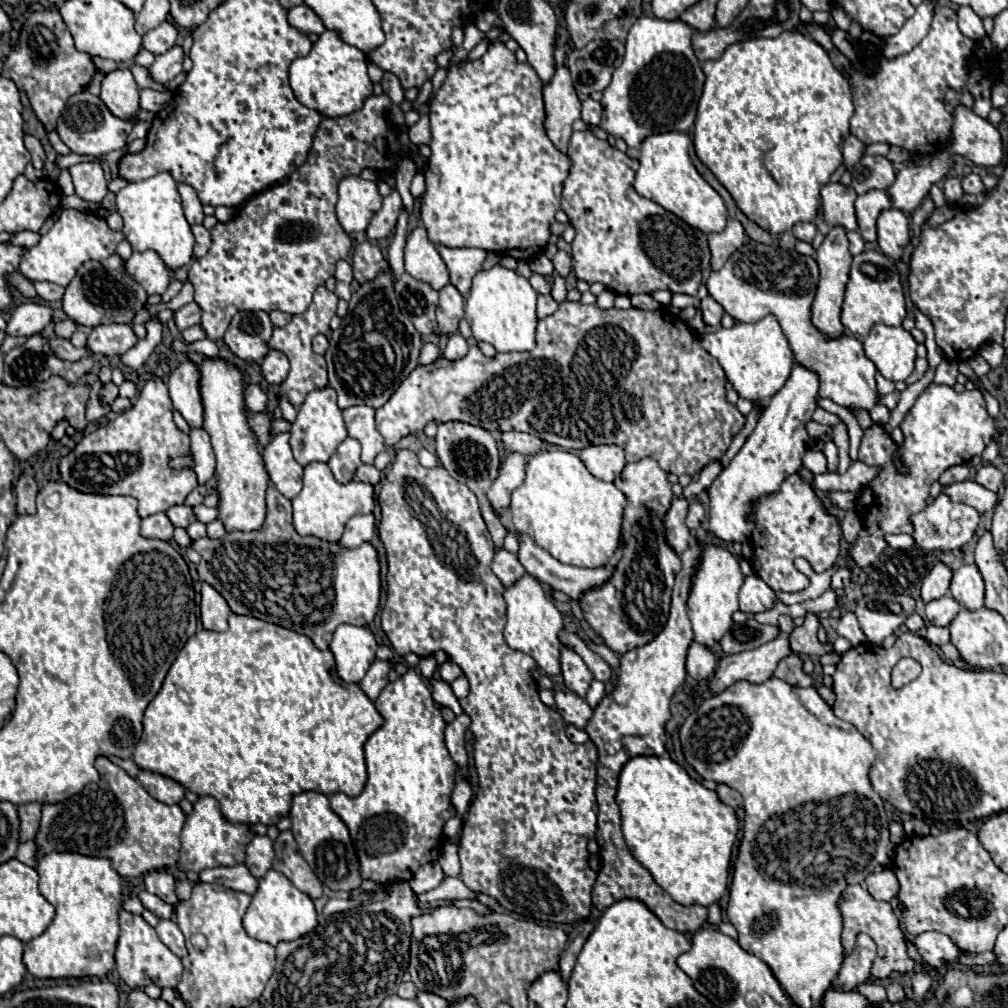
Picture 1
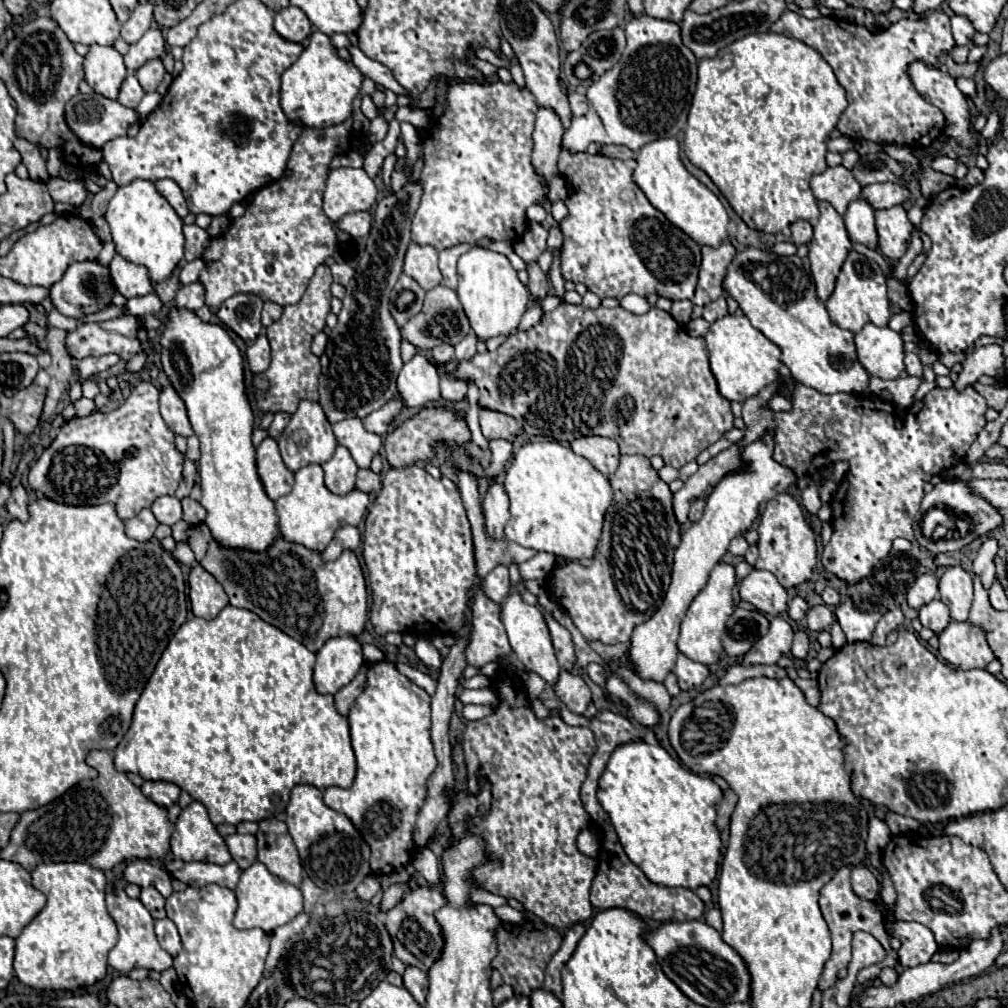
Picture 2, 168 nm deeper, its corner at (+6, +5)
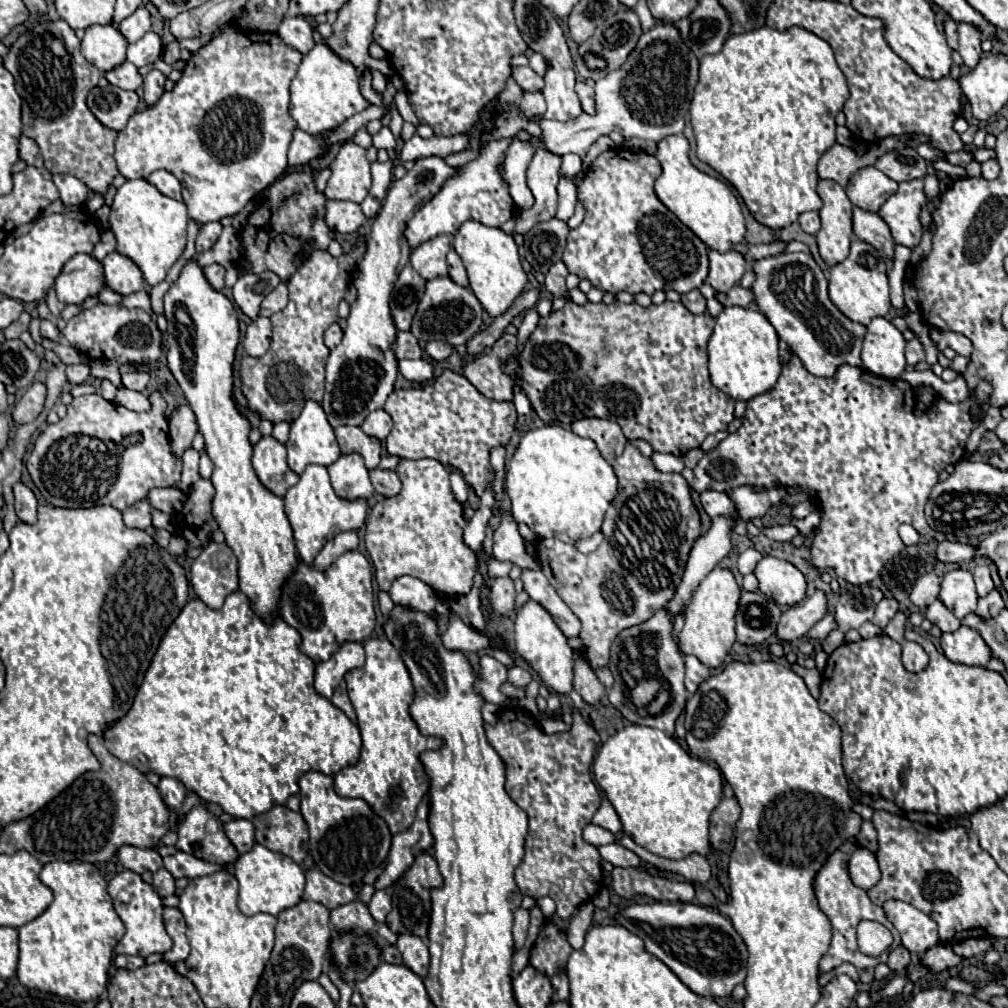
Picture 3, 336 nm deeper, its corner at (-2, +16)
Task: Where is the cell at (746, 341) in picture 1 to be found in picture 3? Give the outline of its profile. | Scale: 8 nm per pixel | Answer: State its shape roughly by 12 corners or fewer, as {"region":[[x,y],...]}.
{"region":[[731,306],[709,338],[713,386],[747,402],[781,376],[765,314]]}

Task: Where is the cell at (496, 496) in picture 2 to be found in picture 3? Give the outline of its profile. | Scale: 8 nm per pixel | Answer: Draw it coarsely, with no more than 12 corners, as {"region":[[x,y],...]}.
{"region":[[501,514],[493,558],[537,566],[525,552],[517,522]]}

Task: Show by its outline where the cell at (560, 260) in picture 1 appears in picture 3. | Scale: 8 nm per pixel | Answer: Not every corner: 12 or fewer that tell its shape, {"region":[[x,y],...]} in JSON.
{"region":[[577,176],[557,184],[557,218],[569,220],[577,204]]}

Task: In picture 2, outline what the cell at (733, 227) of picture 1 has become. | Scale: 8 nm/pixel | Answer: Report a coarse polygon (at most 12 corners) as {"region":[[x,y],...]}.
{"region":[[731,241],[703,247],[693,305],[725,295],[721,279],[735,255]]}

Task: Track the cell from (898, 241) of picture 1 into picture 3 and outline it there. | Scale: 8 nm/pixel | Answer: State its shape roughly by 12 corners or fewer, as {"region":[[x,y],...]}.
{"region":[[923,180],[901,182],[879,208],[895,244],[921,242]]}

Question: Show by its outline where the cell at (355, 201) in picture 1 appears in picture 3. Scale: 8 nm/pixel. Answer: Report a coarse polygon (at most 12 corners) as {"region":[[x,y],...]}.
{"region":[[343,142],[325,196],[363,202],[371,188],[365,150]]}

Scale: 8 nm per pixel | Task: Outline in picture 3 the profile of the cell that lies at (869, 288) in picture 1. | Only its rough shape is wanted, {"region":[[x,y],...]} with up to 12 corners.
{"region":[[861,240],[831,266],[831,302],[867,326],[887,316],[885,258]]}

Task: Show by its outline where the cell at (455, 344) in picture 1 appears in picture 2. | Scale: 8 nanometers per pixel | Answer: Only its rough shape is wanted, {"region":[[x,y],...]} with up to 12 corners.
{"region":[[441,343],[433,349],[439,365],[451,361],[455,347]]}

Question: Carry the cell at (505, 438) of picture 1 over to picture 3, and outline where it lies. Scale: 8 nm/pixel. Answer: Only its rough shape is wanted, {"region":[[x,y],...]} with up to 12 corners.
{"region":[[503,334],[487,354],[463,360],[465,376],[491,400],[513,400],[503,364],[515,336]]}

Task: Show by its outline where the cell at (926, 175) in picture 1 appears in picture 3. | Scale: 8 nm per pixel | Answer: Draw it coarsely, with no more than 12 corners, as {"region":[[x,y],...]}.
{"region":[[875,166],[849,178],[845,190],[853,206],[877,212],[897,192]]}

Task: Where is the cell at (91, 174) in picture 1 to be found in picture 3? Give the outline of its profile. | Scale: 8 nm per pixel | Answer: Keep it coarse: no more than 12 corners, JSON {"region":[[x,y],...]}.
{"region":[[69,174],[53,176],[59,200],[65,206],[81,206],[87,188]]}

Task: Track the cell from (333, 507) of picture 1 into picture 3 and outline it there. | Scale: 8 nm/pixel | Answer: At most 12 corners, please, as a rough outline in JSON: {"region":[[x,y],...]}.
{"region":[[309,464],[285,514],[303,564],[333,536],[365,524],[367,502],[339,498]]}

